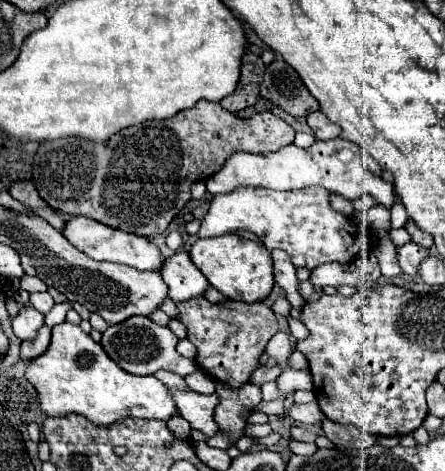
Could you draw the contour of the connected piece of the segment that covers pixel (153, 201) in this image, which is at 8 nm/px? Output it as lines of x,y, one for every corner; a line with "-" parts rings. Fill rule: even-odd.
198,101
192,109
184,109
170,119
146,121
140,125
126,127
112,135
108,143
84,141
82,137
54,139
40,143
34,163
32,163
32,183
38,195
56,211
64,215
84,215
100,221
108,227
134,233
146,239
166,231
170,221
182,211
182,207
192,199
190,185
196,181
206,181
216,173
224,161
236,153
258,153
268,155
294,141
294,129
272,113
256,113
250,119
240,119
234,113
220,107
220,103

